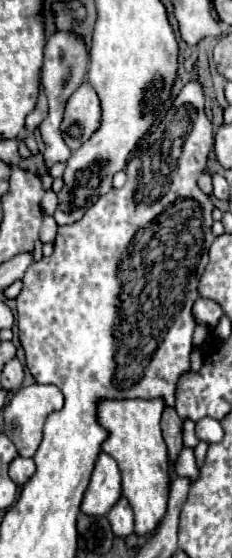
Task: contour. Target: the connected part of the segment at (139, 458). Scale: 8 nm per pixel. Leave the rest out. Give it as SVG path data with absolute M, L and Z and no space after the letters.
M102 399L96 405L96 419L108 431L108 439L102 443L102 451L112 455L118 463L118 469L122 473L122 495L134 509L134 531L138 535L152 531L166 513L170 467L166 443L160 429L162 411L162 399Z

